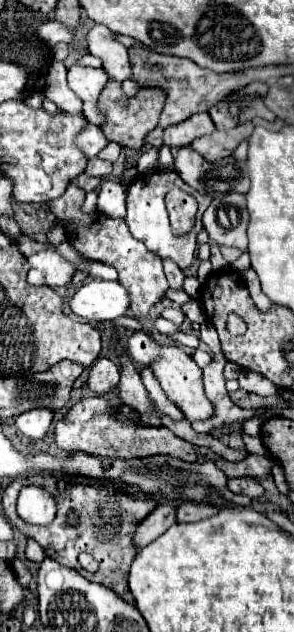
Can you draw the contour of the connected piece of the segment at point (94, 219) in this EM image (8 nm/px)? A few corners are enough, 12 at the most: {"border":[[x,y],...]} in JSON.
{"border":[[67,186],[49,210],[87,260],[109,264],[145,318],[169,288],[163,260],[125,220],[81,214],[85,192]]}

